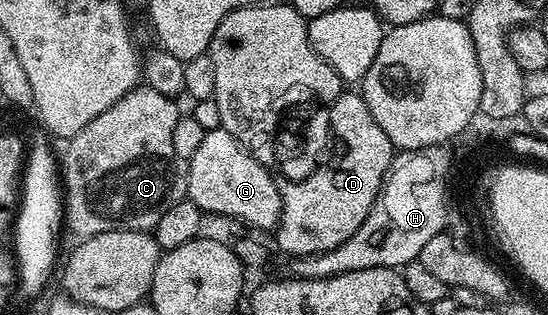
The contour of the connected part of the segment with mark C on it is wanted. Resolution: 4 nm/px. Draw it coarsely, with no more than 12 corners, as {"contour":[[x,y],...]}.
{"contour":[[140,84],[61,153],[76,238],[187,197],[181,110]]}

